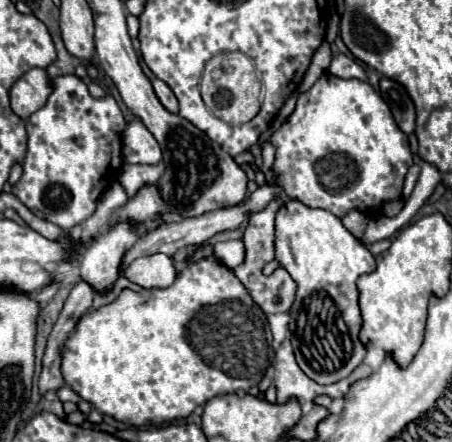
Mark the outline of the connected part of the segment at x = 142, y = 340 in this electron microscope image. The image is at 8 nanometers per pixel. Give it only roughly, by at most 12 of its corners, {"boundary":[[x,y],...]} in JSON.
{"boundary":[[217,258],[87,310],[61,372],[159,426],[247,392],[269,320]]}

